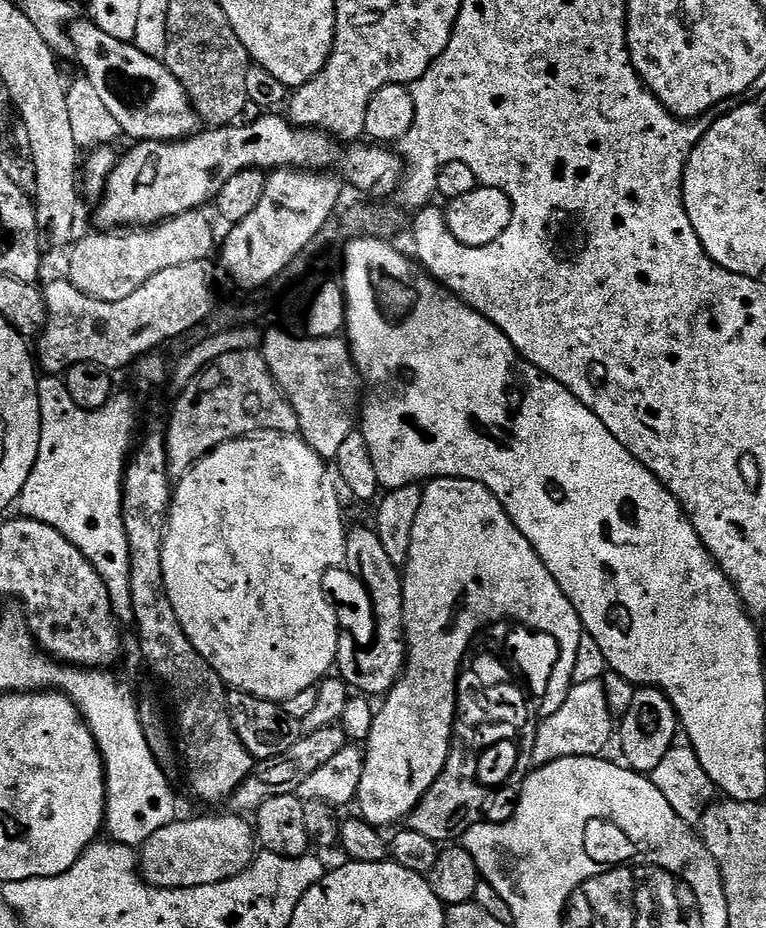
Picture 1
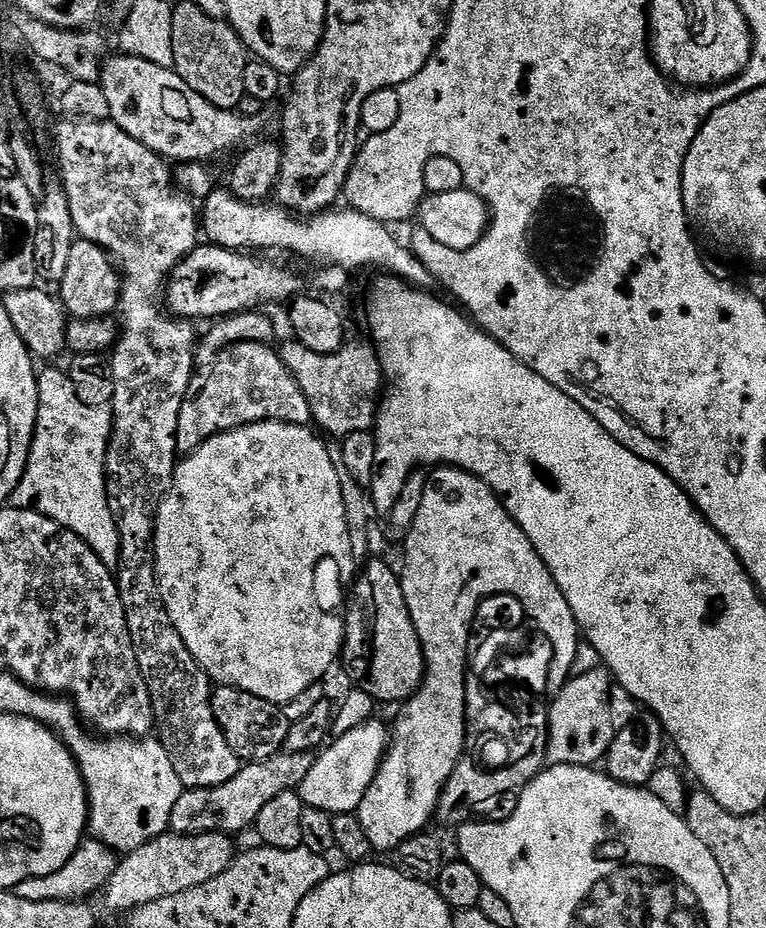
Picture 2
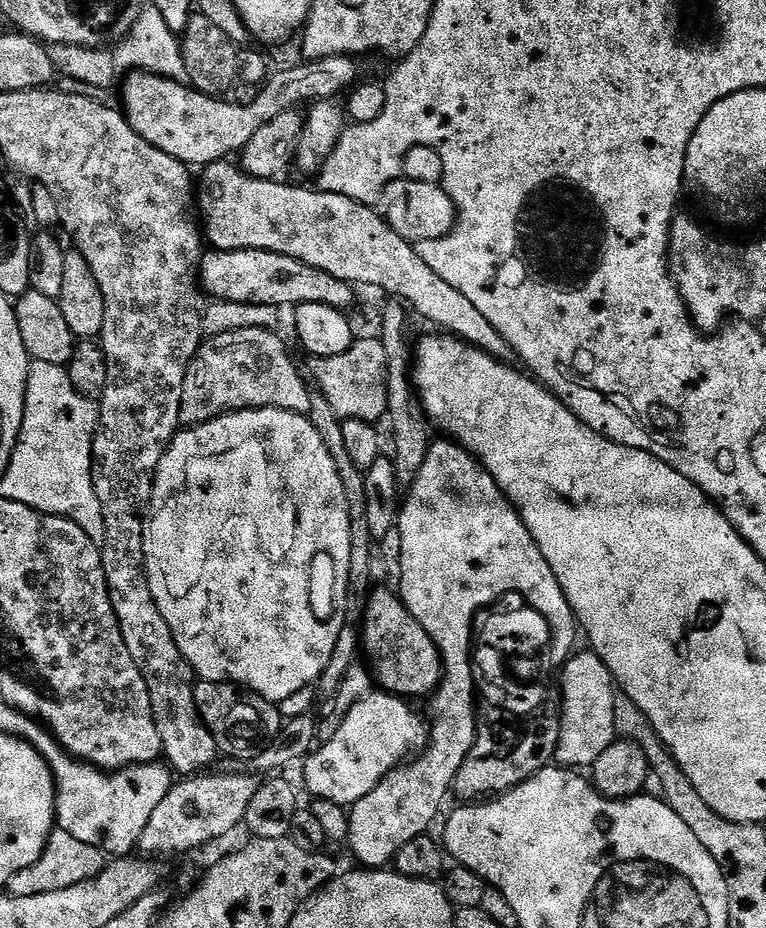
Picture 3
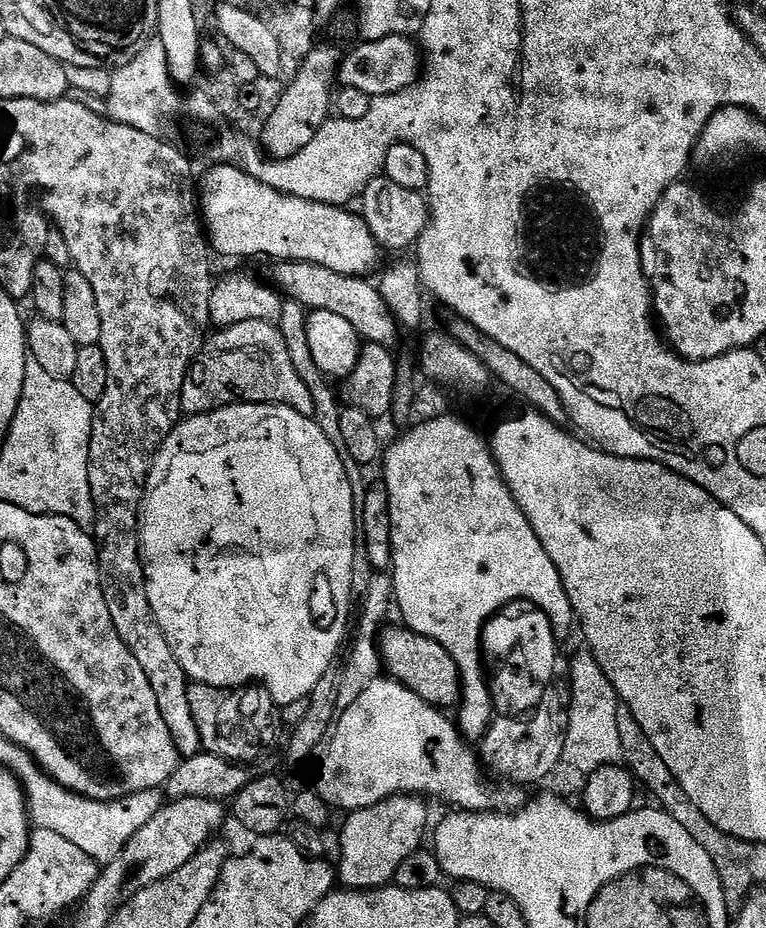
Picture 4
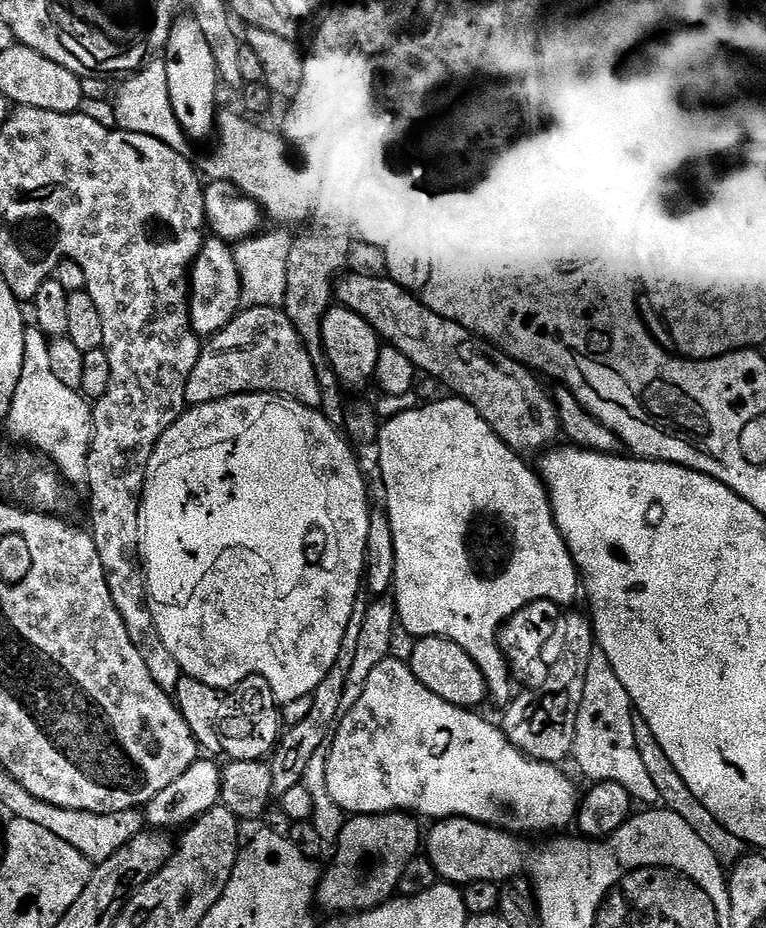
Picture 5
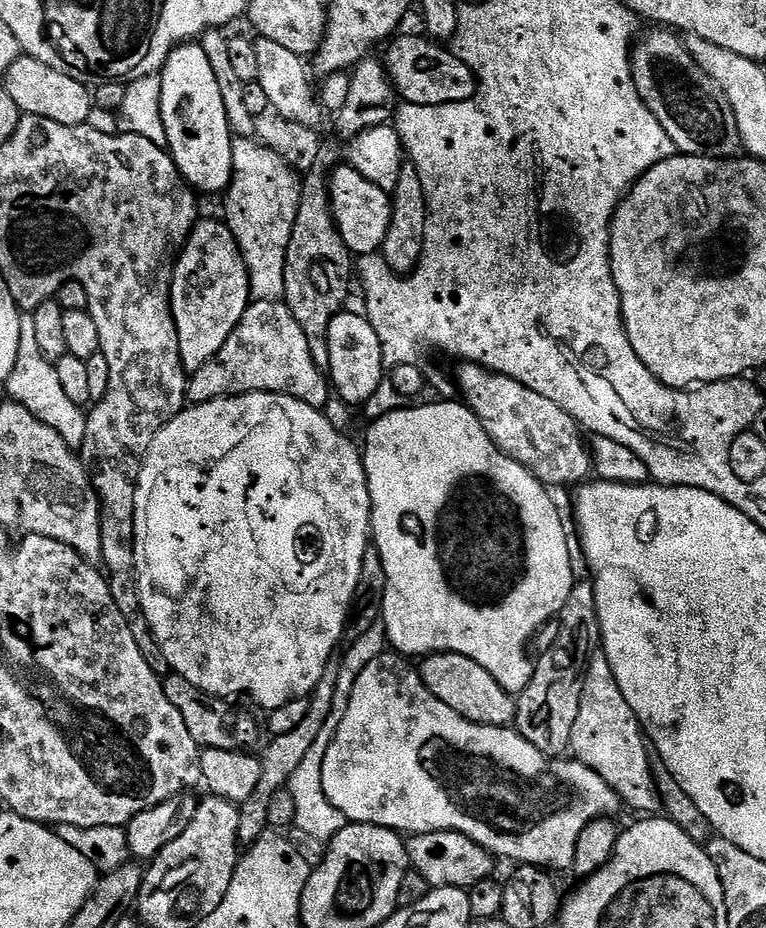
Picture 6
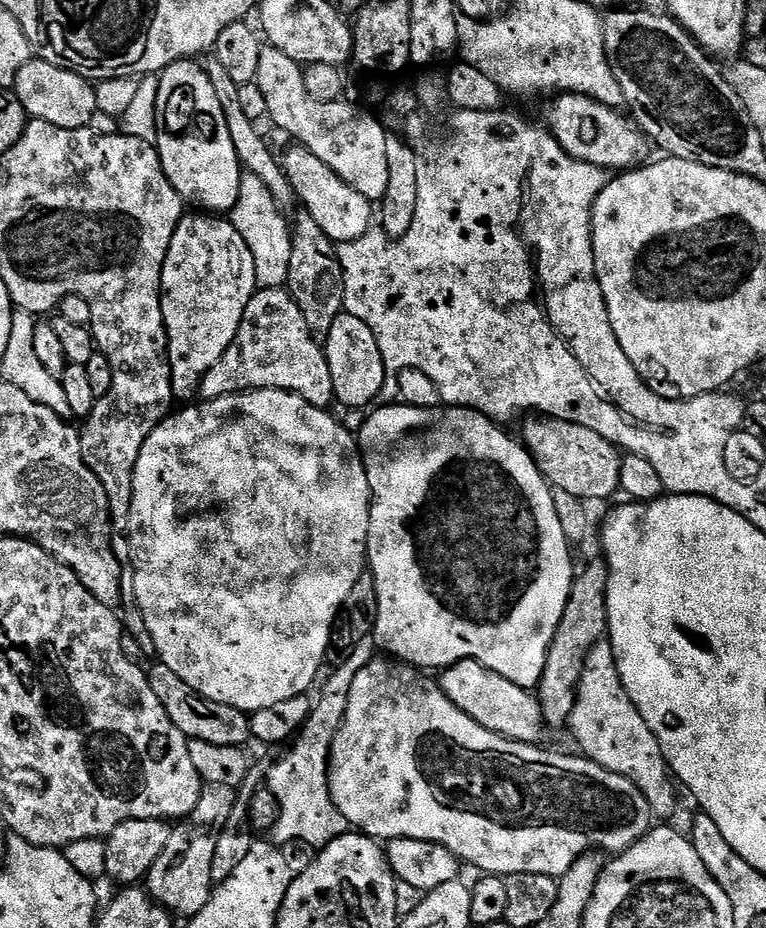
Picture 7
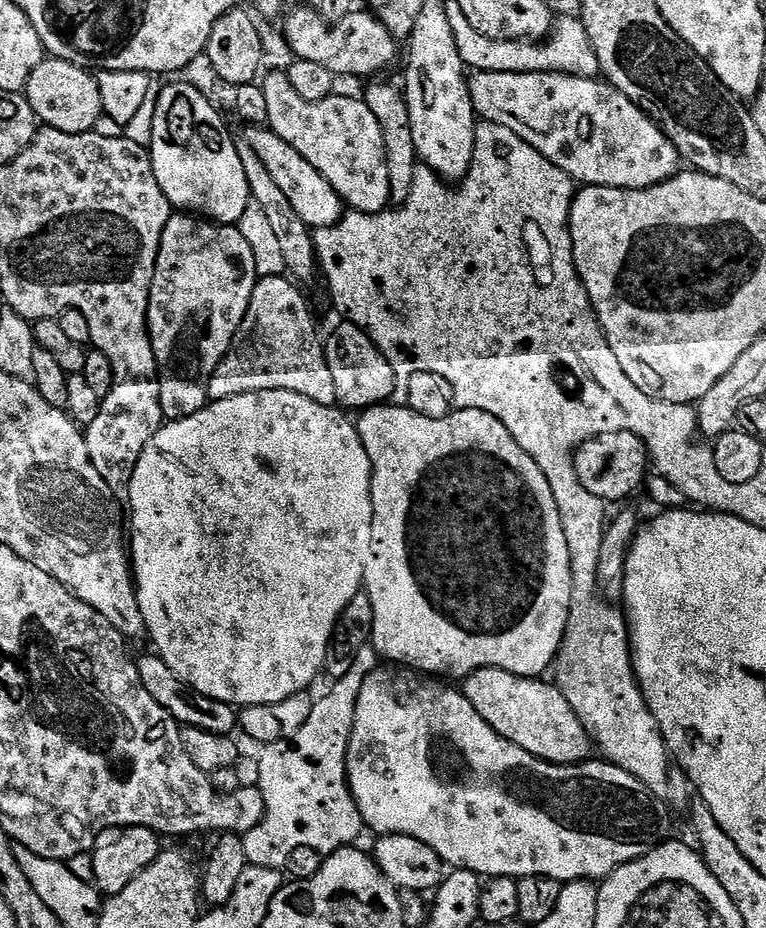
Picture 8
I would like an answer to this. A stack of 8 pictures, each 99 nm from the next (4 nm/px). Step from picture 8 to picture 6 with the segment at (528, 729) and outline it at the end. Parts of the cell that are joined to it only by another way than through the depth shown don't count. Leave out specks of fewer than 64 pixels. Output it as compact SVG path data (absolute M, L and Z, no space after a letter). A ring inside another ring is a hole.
M434 652L423 661L424 665L419 665L420 677L424 680L424 685L450 710L462 714L475 724L489 724L495 728L502 728L511 725L516 718L516 700L513 693L502 690L498 686L496 679L490 674L490 670L482 670L478 662L466 658L462 654L453 652Z

